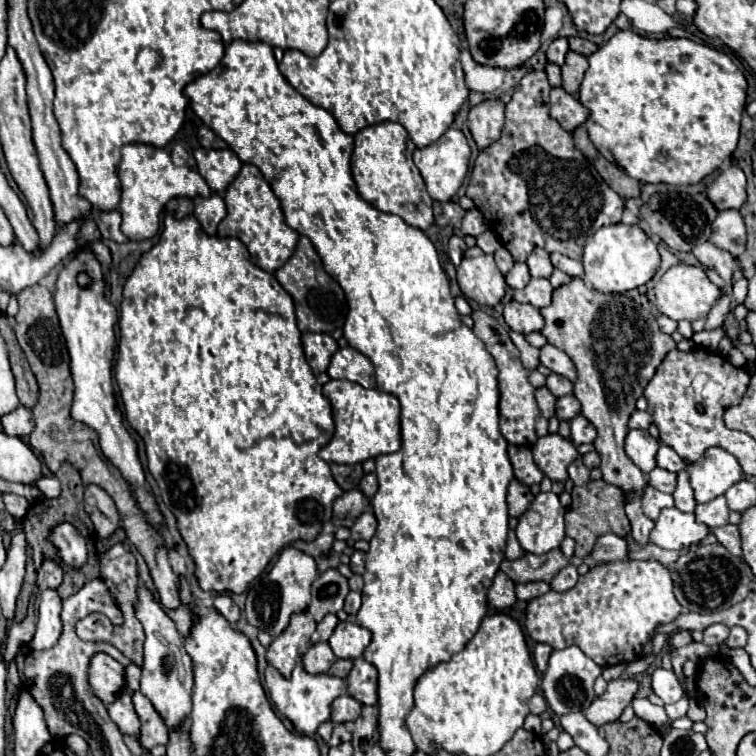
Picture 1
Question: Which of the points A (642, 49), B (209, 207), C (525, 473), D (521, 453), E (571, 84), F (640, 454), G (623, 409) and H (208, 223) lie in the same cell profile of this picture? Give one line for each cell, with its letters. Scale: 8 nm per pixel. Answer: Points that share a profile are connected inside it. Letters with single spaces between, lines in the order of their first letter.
A
B H
C D
E
F
G

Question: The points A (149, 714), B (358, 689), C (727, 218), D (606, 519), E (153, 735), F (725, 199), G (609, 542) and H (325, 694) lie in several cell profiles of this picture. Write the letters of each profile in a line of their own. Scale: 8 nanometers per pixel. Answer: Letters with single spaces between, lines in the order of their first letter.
A E
B
C
D
F
G
H

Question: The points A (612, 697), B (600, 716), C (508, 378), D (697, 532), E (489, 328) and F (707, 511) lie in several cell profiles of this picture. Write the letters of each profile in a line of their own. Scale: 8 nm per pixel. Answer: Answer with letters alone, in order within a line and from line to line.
A B
C E
D
F

